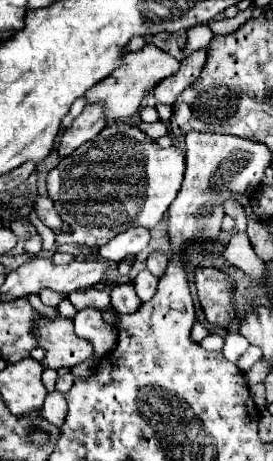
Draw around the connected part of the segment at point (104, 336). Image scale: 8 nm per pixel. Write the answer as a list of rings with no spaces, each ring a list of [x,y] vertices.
[[[87,307],[77,311],[73,323],[75,323],[75,333],[93,345],[97,357],[105,357],[115,349],[117,329],[103,319],[99,309]]]

